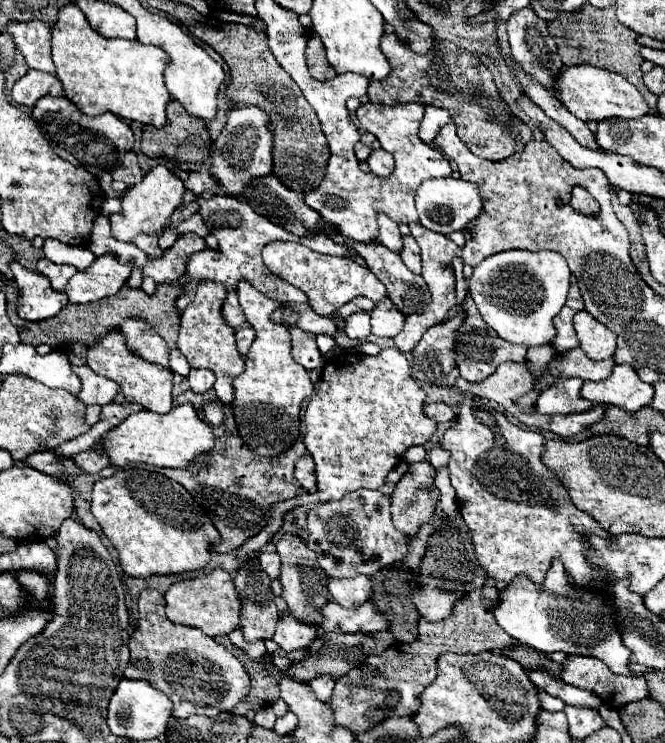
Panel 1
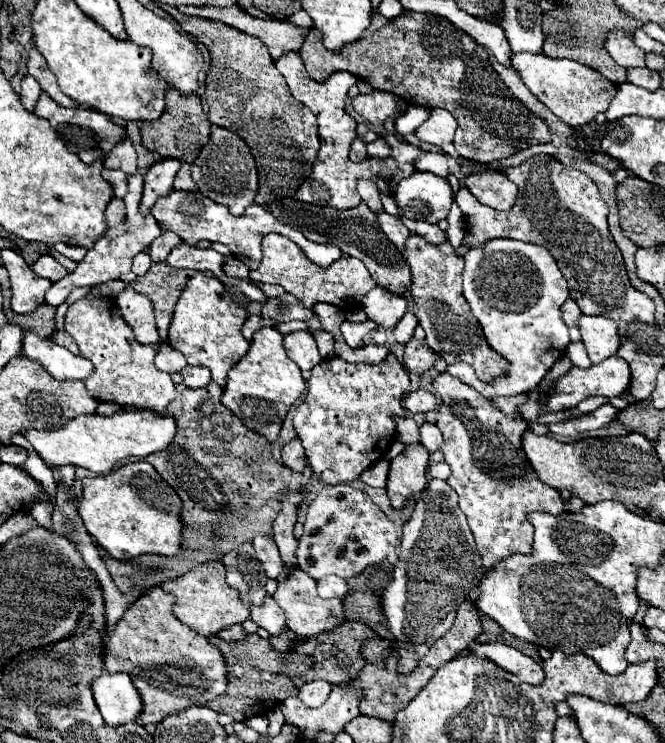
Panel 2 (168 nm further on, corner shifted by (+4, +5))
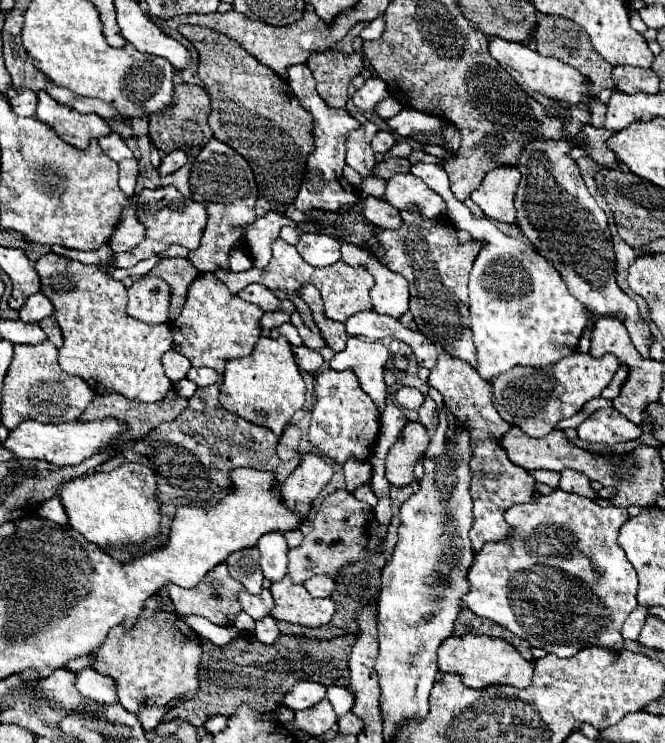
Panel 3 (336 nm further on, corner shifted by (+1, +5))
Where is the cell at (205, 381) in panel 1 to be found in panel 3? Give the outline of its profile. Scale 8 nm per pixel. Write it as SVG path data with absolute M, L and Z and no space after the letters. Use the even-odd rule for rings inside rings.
M191 368L187 378L191 382L195 382L197 386L209 386L209 384L215 384L219 380L219 374L211 368Z

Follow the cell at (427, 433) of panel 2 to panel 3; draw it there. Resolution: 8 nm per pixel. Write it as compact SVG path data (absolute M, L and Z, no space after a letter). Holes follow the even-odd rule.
M427 396L427 398L425 398L425 402L423 402L423 406L421 406L417 412L419 412L419 422L421 422L429 432L433 432L433 430L437 428L437 424L439 424L435 402Z

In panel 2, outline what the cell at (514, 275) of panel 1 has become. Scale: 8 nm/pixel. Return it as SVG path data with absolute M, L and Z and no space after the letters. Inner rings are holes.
M496 238L488 240L482 248L472 248L464 254L464 298L472 308L474 318L482 326L484 338L488 346L498 352L502 358L508 360L508 368L504 374L496 376L492 382L480 381L470 365L458 362L447 367L452 376L472 386L480 394L488 398L500 398L500 396L514 396L530 390L536 386L544 374L552 368L552 364L566 354L566 348L570 344L568 326L562 320L560 306L568 300L568 286L562 276L562 272L556 266L556 260L546 248L540 248L536 244L524 244L520 240L508 240L508 238Z

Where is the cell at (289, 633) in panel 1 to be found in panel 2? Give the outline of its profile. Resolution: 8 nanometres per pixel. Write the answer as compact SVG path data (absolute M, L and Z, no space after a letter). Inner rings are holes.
M272 596L264 598L262 606L250 608L250 618L264 630L268 630L272 636L278 636L286 628L286 618L282 608L276 604Z

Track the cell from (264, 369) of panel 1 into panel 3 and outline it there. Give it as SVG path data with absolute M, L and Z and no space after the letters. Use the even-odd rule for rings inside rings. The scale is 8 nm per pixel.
M261 336L255 344L253 354L245 358L229 360L223 374L223 386L219 394L219 402L225 410L269 428L275 436L281 436L291 416L305 402L305 382L299 372L299 366L293 358L291 344L285 336L269 338Z

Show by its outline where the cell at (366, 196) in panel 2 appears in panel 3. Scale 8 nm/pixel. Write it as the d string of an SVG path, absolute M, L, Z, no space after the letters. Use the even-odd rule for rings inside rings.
M367 122L365 126L361 126L353 134L349 134L349 140L347 140L347 164L353 170L357 170L363 178L373 176L375 158L373 158L373 150L371 150L369 142L377 130L379 128L373 122Z

